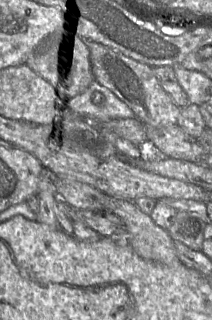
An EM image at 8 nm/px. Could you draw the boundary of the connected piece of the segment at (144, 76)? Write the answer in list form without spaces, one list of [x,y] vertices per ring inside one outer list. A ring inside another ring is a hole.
[[[88,40],[90,60],[95,80],[110,89],[134,112],[136,118],[144,124],[154,127],[163,127],[176,124],[180,107],[177,106],[170,95],[162,88],[153,73],[153,67],[139,62],[101,43]]]

